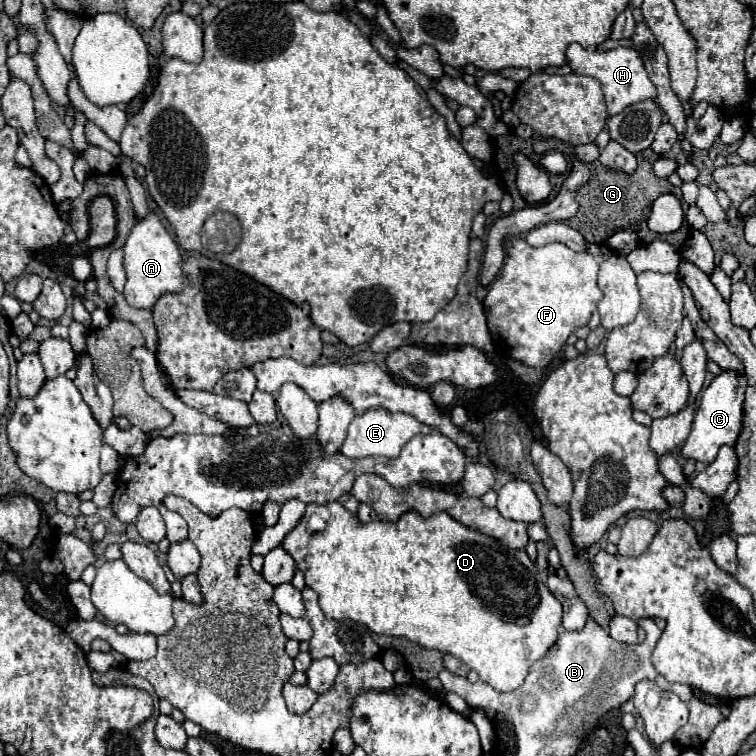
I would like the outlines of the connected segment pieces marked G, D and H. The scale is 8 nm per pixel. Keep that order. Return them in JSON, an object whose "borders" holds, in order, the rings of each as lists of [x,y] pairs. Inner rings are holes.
{"borders":[[[[644,149],[642,153],[638,153],[638,169],[628,175],[624,171],[616,171],[616,169],[608,169],[604,165],[600,165],[600,161],[592,161],[588,165],[590,169],[590,179],[586,185],[580,187],[576,199],[580,203],[580,209],[578,213],[568,219],[566,223],[570,227],[574,227],[576,231],[582,233],[584,239],[592,241],[592,243],[604,243],[612,233],[616,231],[626,231],[626,229],[634,229],[642,243],[650,243],[654,239],[658,239],[660,235],[652,233],[648,227],[646,227],[646,221],[648,221],[648,215],[650,215],[650,207],[652,203],[664,195],[664,193],[674,193],[678,199],[680,197],[680,189],[678,187],[672,187],[666,179],[662,177],[656,177],[652,173],[652,161],[650,159],[658,159],[660,155],[656,155],[652,149]]],[[[338,501],[326,503],[326,505],[310,503],[308,509],[306,509],[306,515],[302,517],[302,521],[284,537],[282,547],[294,557],[296,567],[306,577],[306,585],[312,587],[318,593],[320,609],[324,611],[324,615],[328,619],[352,619],[356,623],[366,625],[374,633],[406,637],[406,639],[410,639],[410,641],[414,641],[414,643],[418,643],[422,647],[438,649],[442,653],[450,653],[456,659],[460,659],[466,667],[474,669],[480,675],[480,679],[484,683],[488,683],[490,687],[494,687],[496,691],[514,691],[514,689],[518,689],[524,683],[530,667],[538,659],[548,655],[550,647],[558,641],[558,635],[560,635],[558,629],[562,627],[562,605],[560,605],[560,601],[556,601],[556,597],[544,585],[544,581],[540,579],[538,569],[534,567],[534,561],[526,555],[526,551],[524,549],[510,549],[498,539],[482,535],[482,533],[478,533],[478,531],[474,531],[470,527],[464,527],[462,523],[454,521],[448,513],[436,513],[436,515],[424,519],[418,513],[410,511],[410,513],[402,515],[400,521],[396,521],[396,523],[386,523],[386,521],[360,523],[358,517],[354,513],[346,511]]],[[[570,43],[566,49],[566,59],[576,75],[590,75],[602,83],[610,117],[618,115],[632,103],[656,97],[656,87],[652,85],[644,69],[642,57],[636,53],[634,47],[616,47],[610,51],[598,51],[598,49],[584,49],[580,43]]]]}

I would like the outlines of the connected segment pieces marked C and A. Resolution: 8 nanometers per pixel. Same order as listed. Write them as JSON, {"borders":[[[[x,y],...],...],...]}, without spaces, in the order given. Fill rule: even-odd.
{"borders":[[[[722,371],[714,381],[704,389],[700,407],[694,415],[692,431],[682,447],[682,455],[686,459],[700,461],[704,465],[712,463],[716,459],[716,453],[722,445],[734,445],[736,437],[742,429],[742,401],[746,391],[746,377],[736,371]]],[[[148,213],[142,221],[138,221],[124,245],[124,267],[126,267],[126,285],[124,297],[128,305],[138,309],[152,309],[160,295],[164,293],[180,293],[182,289],[182,257],[176,241],[160,223],[154,213]]]]}

